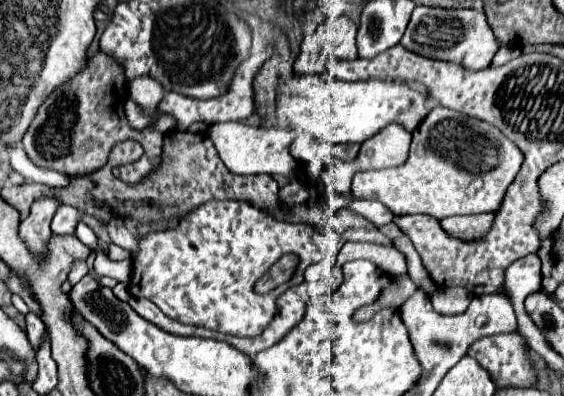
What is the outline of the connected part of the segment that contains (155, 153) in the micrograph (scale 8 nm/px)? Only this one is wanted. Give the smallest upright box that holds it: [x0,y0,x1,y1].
[22,50,164,184]

